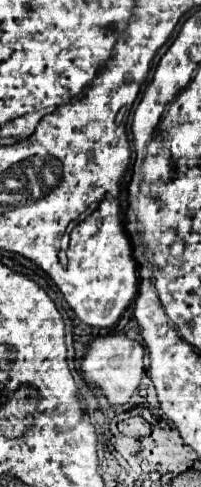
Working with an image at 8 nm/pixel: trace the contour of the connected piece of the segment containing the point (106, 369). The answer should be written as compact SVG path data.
M127 334L95 336L89 342L87 354L81 360L81 370L85 374L85 380L99 386L111 404L125 404L129 402L131 394L137 390L141 376L145 372L143 356L145 356L145 348L137 340L129 338Z

